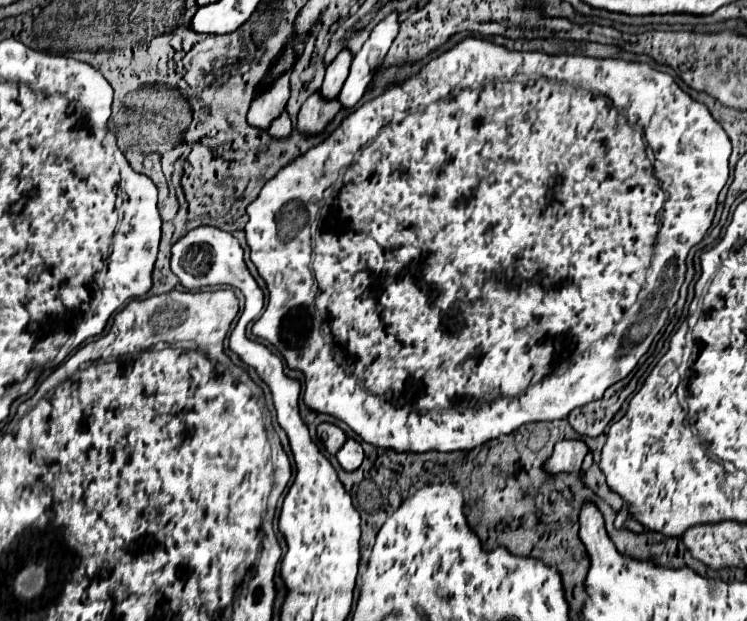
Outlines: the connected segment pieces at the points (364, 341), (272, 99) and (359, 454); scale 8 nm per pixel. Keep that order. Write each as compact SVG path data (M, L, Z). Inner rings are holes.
M468 37L424 65L416 77L410 77L402 85L388 89L382 97L352 111L324 143L310 149L306 159L300 155L286 165L264 185L260 197L248 205L246 243L252 249L250 259L268 287L268 305L262 317L252 325L252 335L274 345L290 369L304 373L304 405L308 409L332 415L344 421L362 441L382 449L394 449L396 453L470 451L490 439L516 431L520 425L566 419L574 407L602 399L604 391L628 377L640 357L650 349L668 311L678 301L686 273L684 259L712 225L718 193L728 179L730 151L730 139L710 111L690 99L670 75L656 69L650 71L646 63L516 53L488 39ZM646 281L648 295L646 299L638 299L638 291L642 291ZM632 329L634 345L622 345L625 332ZM326 339L334 339L338 351L346 351L346 355L358 363L358 367L354 367L358 379L346 371L346 363L334 355L334 347L330 347ZM466 359L474 359L474 365L462 365ZM402 383L406 383L406 399L378 399L378 395L398 391ZM462 403L474 403L474 407L470 407L470 411L458 411Z
M282 75L282 83L270 91L270 95L262 95L262 99L254 99L248 111L248 123L250 127L266 131L270 123L284 111L284 105L290 97L290 85L288 85L288 75Z
M348 439L342 449L336 453L340 465L344 471L356 471L360 465L362 465L362 459L364 459L364 451L362 451L362 445L354 439Z

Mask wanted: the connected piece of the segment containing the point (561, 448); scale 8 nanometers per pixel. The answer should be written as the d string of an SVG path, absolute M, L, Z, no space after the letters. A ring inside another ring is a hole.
M582 441L556 443L554 453L544 463L544 471L548 475L576 473L576 471L580 471L580 465L582 465L582 459L584 459L586 453L588 453L588 449L586 449L586 445Z

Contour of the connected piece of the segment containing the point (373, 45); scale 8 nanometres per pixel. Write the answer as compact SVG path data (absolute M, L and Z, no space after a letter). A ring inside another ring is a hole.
M392 11L384 21L380 21L372 33L370 39L364 43L360 53L352 59L350 75L338 95L338 101L342 103L344 109L352 109L362 97L364 91L378 67L378 63L384 59L386 51L390 49L390 43L398 35L398 15Z

